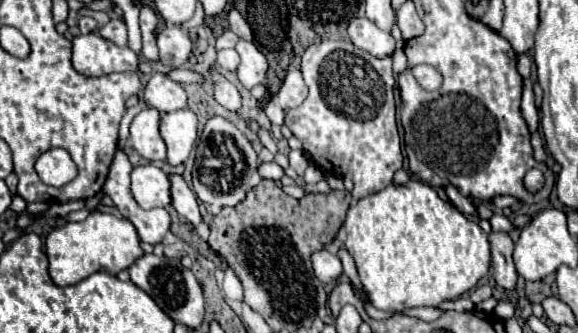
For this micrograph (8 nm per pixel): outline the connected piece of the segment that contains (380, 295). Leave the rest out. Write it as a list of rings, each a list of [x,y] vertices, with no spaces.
[[[415,179],[405,185],[387,185],[383,191],[359,199],[347,213],[345,231],[345,247],[355,259],[359,279],[369,293],[373,307],[383,311],[437,307],[441,301],[457,299],[473,289],[491,265],[487,233],[449,201],[441,199],[431,185]]]

